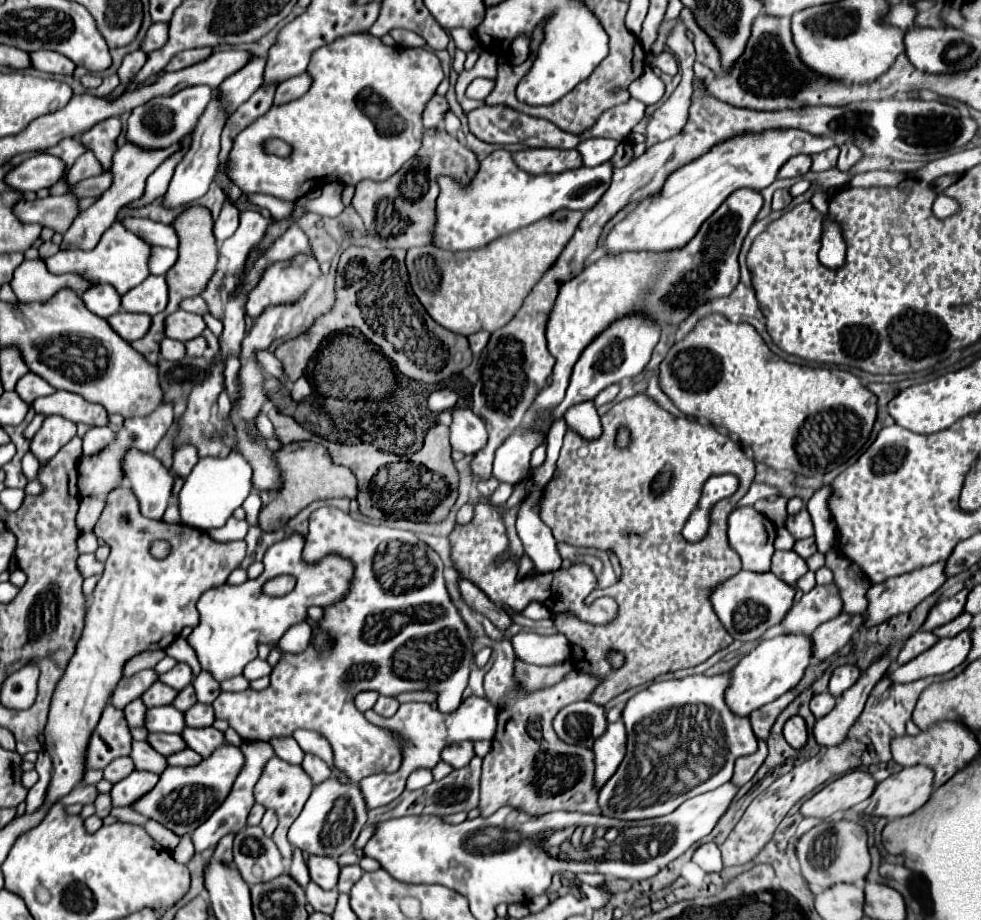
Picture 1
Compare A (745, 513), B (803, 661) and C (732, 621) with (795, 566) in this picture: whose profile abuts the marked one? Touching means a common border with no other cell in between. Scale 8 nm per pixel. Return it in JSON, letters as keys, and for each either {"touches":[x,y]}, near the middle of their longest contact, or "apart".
{"A":{"touches":[771,560]},"B":"apart","C":{"touches":[782,579]}}

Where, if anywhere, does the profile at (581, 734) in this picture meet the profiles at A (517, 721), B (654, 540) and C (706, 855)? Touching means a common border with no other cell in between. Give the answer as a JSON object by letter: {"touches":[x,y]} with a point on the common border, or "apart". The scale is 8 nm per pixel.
{"A":{"touches":[556,733]},"B":{"touches":[595,703]},"C":"apart"}

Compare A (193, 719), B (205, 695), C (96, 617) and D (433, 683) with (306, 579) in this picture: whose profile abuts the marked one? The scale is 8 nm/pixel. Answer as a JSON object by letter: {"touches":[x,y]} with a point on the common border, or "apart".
{"A":"apart","B":{"touches":[211,676]},"C":{"touches":[200,597]},"D":{"touches":[325,557]}}

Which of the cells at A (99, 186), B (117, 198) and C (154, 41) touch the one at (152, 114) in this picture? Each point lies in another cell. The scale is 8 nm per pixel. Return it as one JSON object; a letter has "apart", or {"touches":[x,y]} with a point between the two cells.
{"A":"apart","B":{"touches":[153,148]},"C":"apart"}

